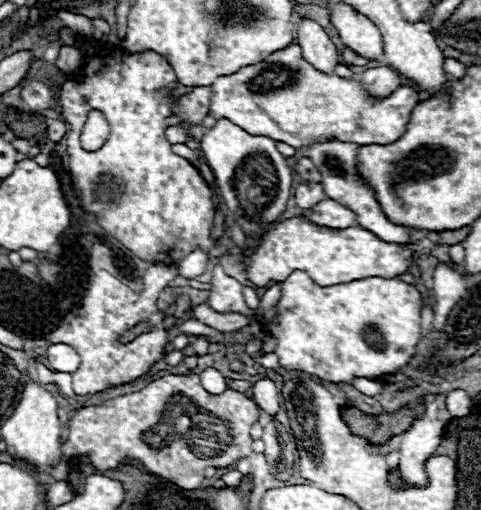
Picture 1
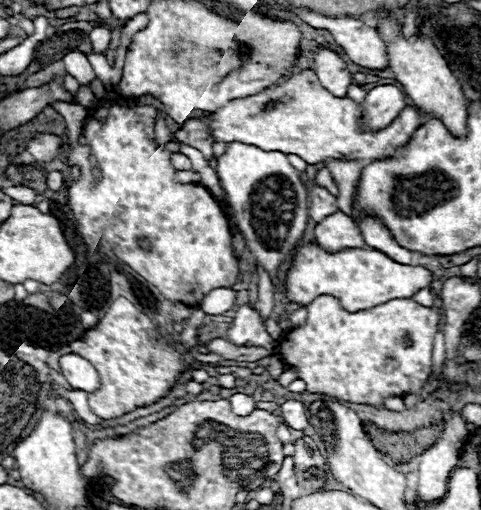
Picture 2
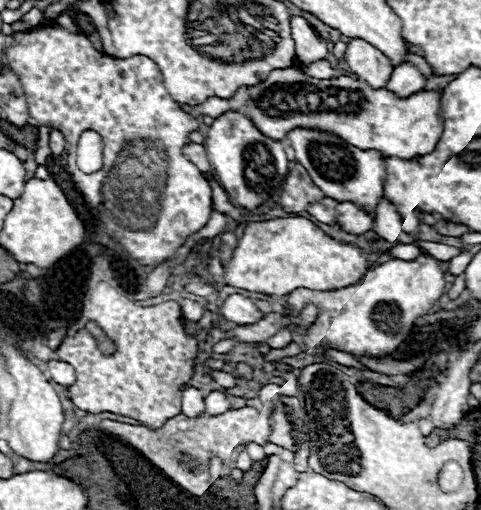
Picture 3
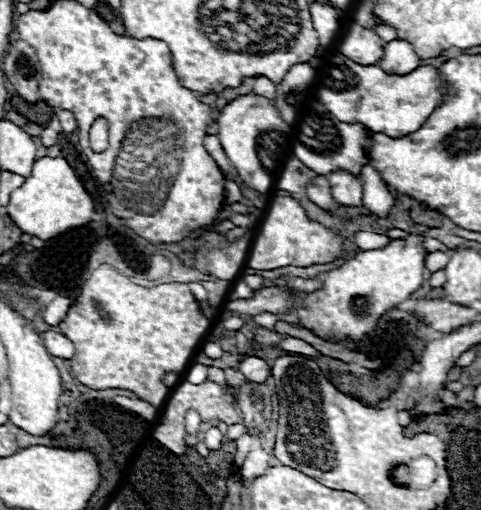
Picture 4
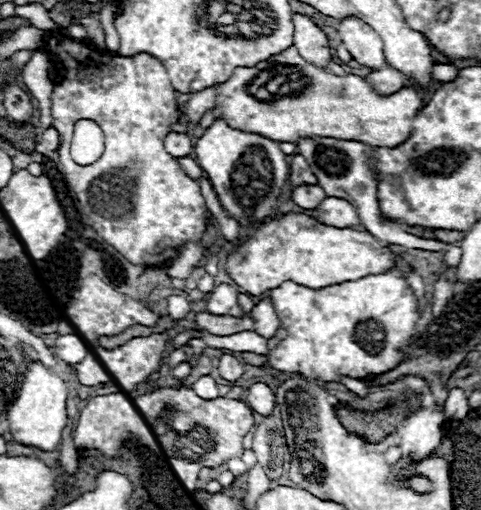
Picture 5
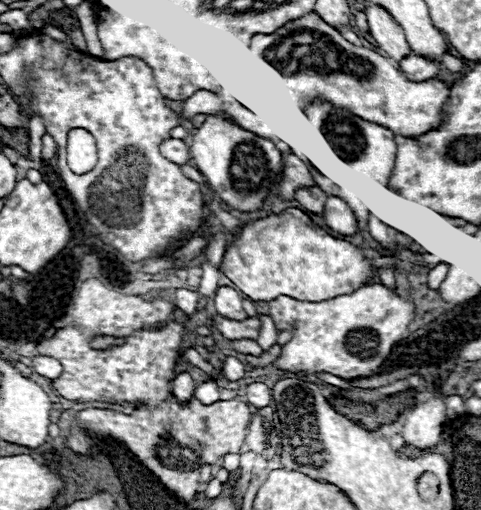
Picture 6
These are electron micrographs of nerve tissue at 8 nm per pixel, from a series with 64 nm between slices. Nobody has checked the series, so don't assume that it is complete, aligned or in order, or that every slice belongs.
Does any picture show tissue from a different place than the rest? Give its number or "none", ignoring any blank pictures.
none

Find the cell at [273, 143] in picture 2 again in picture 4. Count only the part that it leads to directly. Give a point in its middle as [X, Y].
[385, 103]

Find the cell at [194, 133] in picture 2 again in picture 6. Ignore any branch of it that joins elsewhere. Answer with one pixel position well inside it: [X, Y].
[204, 102]

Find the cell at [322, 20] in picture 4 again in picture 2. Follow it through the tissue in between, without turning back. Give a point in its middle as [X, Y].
[333, 72]

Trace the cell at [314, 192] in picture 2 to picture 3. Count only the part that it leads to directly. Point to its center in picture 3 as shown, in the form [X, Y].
[325, 212]

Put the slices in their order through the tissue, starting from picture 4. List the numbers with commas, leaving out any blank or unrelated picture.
4, 3, 6, 5, 1, 2

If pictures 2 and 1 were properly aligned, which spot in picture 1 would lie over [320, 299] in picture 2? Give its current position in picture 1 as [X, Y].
[299, 272]

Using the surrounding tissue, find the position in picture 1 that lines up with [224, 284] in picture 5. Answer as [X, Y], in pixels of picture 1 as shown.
[229, 276]

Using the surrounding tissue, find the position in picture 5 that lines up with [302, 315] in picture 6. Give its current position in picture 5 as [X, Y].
[308, 298]

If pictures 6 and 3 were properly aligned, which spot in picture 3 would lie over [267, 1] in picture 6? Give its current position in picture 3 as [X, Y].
[250, 49]

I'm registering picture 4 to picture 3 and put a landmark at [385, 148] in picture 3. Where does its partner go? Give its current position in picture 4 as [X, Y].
[370, 125]

